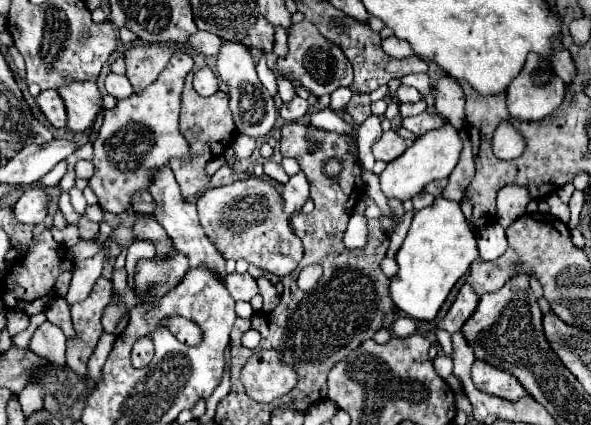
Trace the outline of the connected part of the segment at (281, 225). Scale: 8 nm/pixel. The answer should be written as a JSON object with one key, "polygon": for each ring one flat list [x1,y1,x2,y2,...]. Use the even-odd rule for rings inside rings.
{"polygon":[[249,178,205,190,197,200,197,210,199,224,223,258,243,258,275,276,291,274,303,258,303,244,291,232,287,224,289,216,283,212,283,200,279,200,279,192,269,180]]}

